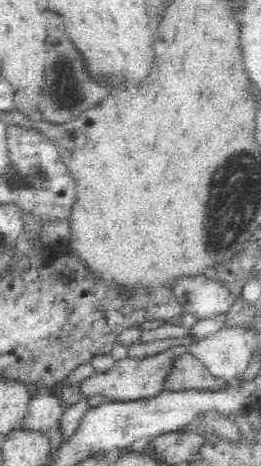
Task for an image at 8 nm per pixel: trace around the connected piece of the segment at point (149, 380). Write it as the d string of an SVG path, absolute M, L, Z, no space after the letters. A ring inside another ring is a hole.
M180 345L173 346L161 352L156 352L152 356L144 356L144 358L131 358L126 356L121 360L117 360L114 366L106 372L94 373L80 383L82 395L93 396L96 394L102 395L110 401L124 401L138 398L148 398L154 396L160 391L165 390L164 383L174 368L174 362L179 356L189 352L189 346Z

